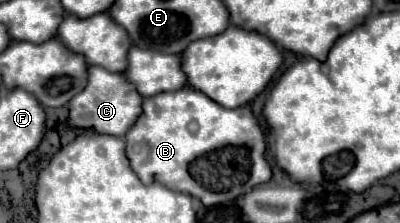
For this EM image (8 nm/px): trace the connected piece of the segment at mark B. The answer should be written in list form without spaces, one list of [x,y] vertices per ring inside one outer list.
[[[191,87],[143,99],[143,113],[127,131],[125,143],[125,153],[131,163],[131,169],[145,185],[161,183],[167,189],[187,193],[199,199],[203,205],[219,205],[233,201],[239,195],[251,191],[255,185],[267,183],[271,179],[271,167],[265,161],[265,135],[253,113],[243,107],[225,109]]]

